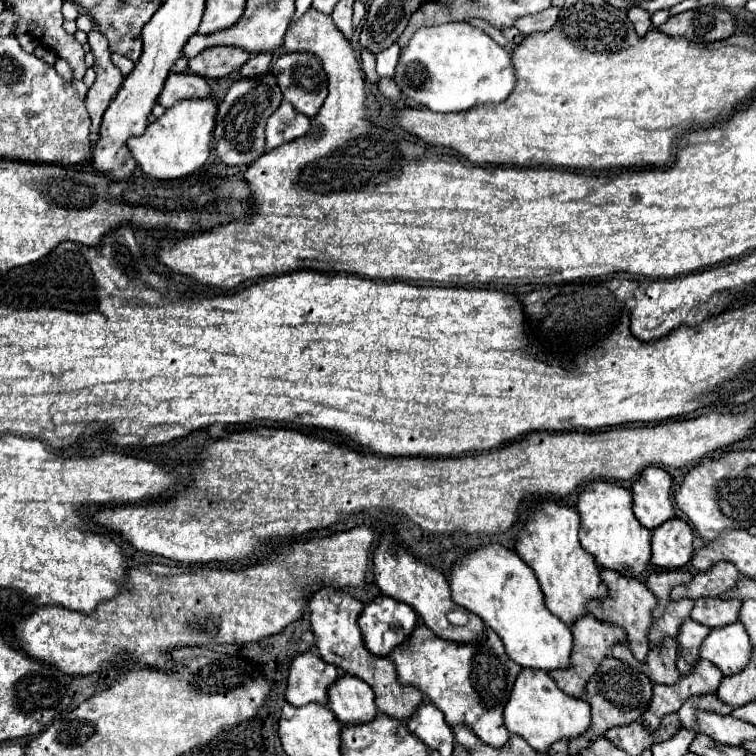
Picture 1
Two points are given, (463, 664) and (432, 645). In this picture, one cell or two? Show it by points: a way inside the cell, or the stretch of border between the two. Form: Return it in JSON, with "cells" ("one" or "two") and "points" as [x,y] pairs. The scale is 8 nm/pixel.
{"cells":"one","points":[[462,665],[440,658]]}

